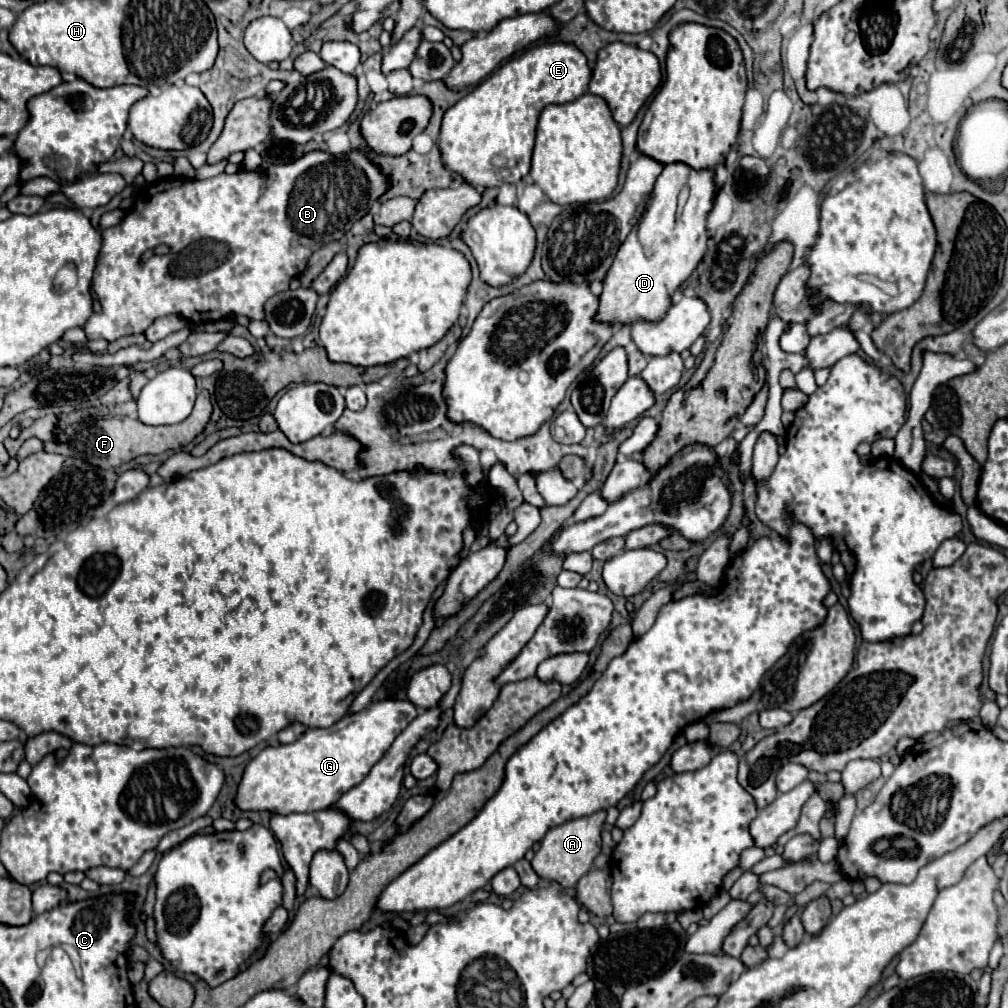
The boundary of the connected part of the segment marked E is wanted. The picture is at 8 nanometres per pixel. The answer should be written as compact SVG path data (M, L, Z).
M546 42L496 68L464 98L446 110L438 148L446 168L464 176L476 188L500 186L520 162L530 166L538 116L548 104L564 104L588 90L592 70L586 56L568 42Z

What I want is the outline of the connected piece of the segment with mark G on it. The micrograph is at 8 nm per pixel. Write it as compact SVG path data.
M380 700L372 702L368 710L344 716L344 720L330 728L306 728L292 744L268 746L248 762L238 786L236 804L242 810L268 810L274 814L324 810L332 800L338 800L368 776L394 738L416 716L418 710L408 700Z

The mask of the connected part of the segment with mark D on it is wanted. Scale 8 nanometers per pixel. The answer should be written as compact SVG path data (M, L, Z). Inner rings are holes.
M672 162L664 166L640 222L620 246L614 264L604 278L596 320L610 324L632 324L636 318L660 320L660 316L668 312L672 294L694 272L706 252L706 218L714 206L714 196L714 170L694 170L684 162ZM682 186L690 186L690 198L682 208L682 216L676 218L676 200Z

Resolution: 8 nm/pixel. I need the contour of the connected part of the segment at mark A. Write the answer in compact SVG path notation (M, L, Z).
M600 810L590 816L576 818L552 828L540 842L540 850L534 854L532 860L532 868L538 872L538 876L542 880L562 884L562 888L572 888L592 868L592 860L600 854L600 846L602 846L600 832L604 820L606 820L606 812Z

